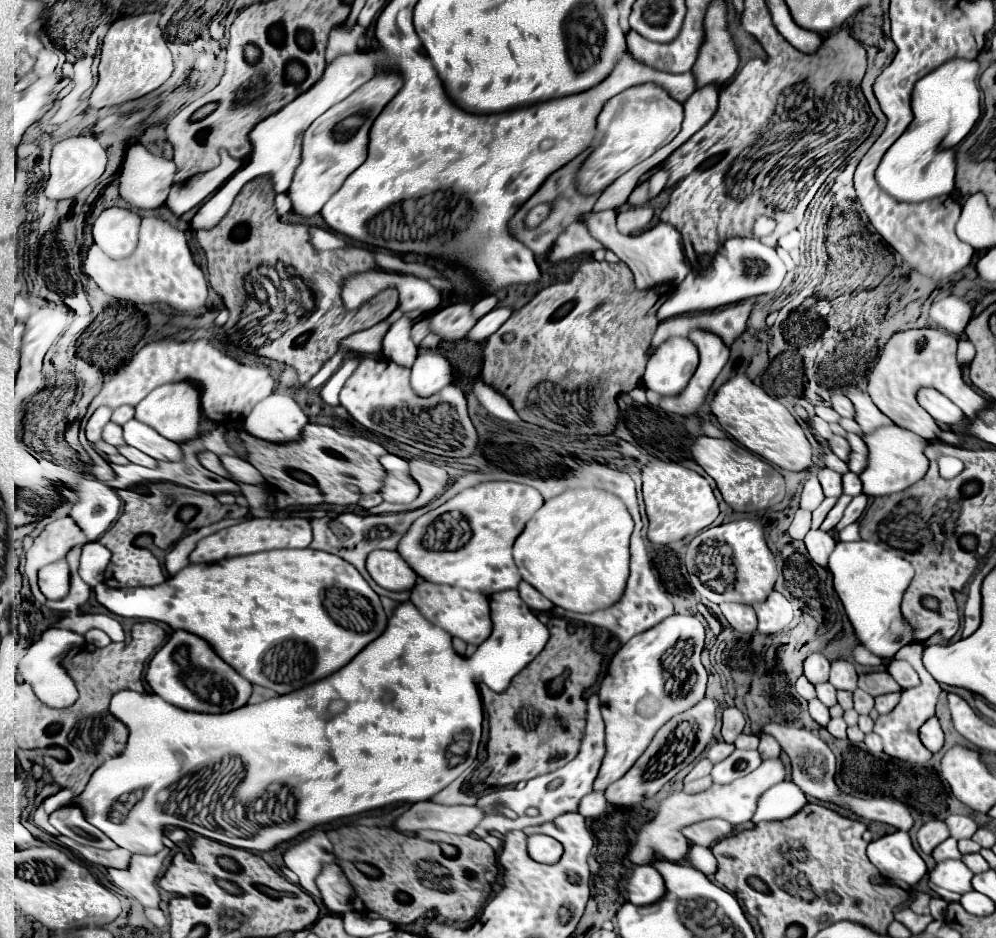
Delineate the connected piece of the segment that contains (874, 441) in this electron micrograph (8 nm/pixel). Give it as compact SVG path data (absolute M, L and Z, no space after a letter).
M894 423L888 427L880 427L870 435L864 435L864 441L870 449L870 459L868 459L868 467L860 475L860 481L862 481L862 493L868 497L900 493L910 485L918 483L930 467L930 461L924 455L924 447L928 443L916 433L902 429Z

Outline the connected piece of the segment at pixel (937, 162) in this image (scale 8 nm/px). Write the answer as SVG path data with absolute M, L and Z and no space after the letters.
M950 59L936 67L932 73L924 75L912 91L911 108L913 120L910 127L898 137L898 141L886 151L878 169L876 181L878 185L898 201L918 203L926 199L934 199L940 195L948 195L954 191L954 171L956 171L956 147L968 137L974 125L980 119L980 91L978 91L978 77L980 65L974 59Z

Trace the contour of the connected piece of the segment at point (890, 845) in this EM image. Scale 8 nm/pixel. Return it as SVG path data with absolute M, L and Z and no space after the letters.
M906 831L884 835L868 845L868 859L882 875L916 885L926 875L926 863L912 847Z

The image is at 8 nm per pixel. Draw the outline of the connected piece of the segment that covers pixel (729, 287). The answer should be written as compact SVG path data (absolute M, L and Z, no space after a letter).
M734 237L722 243L718 249L712 265L700 273L690 273L678 289L670 295L670 299L658 309L658 319L670 319L674 315L682 313L694 313L694 311L706 311L716 309L728 303L736 303L748 297L756 297L762 293L774 293L782 277L786 275L786 269L782 269L782 261L776 255L772 247L766 247L760 243L760 239L748 239L748 237Z

